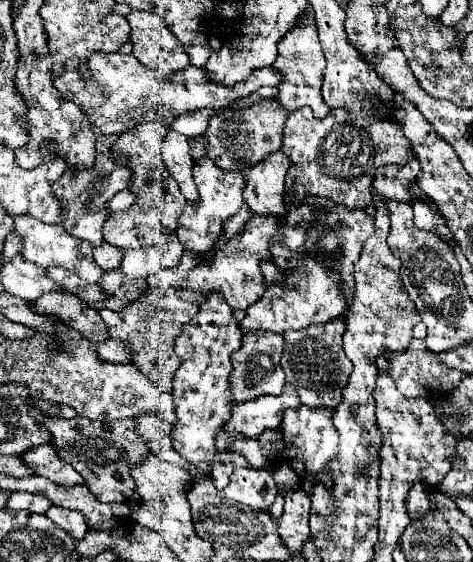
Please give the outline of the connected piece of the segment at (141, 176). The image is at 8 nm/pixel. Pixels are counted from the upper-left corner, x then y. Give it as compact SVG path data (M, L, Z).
M145 122L133 130L119 134L117 142L111 146L113 162L121 158L121 162L125 162L125 166L131 170L129 192L137 196L137 200L129 210L111 214L103 224L105 242L117 248L125 250L125 248L139 248L139 246L151 246L155 242L165 242L165 236L175 232L177 228L177 216L181 216L181 208L185 206L185 196L181 194L175 178L167 172L161 158L161 146L167 130L169 128L163 130L161 122Z

